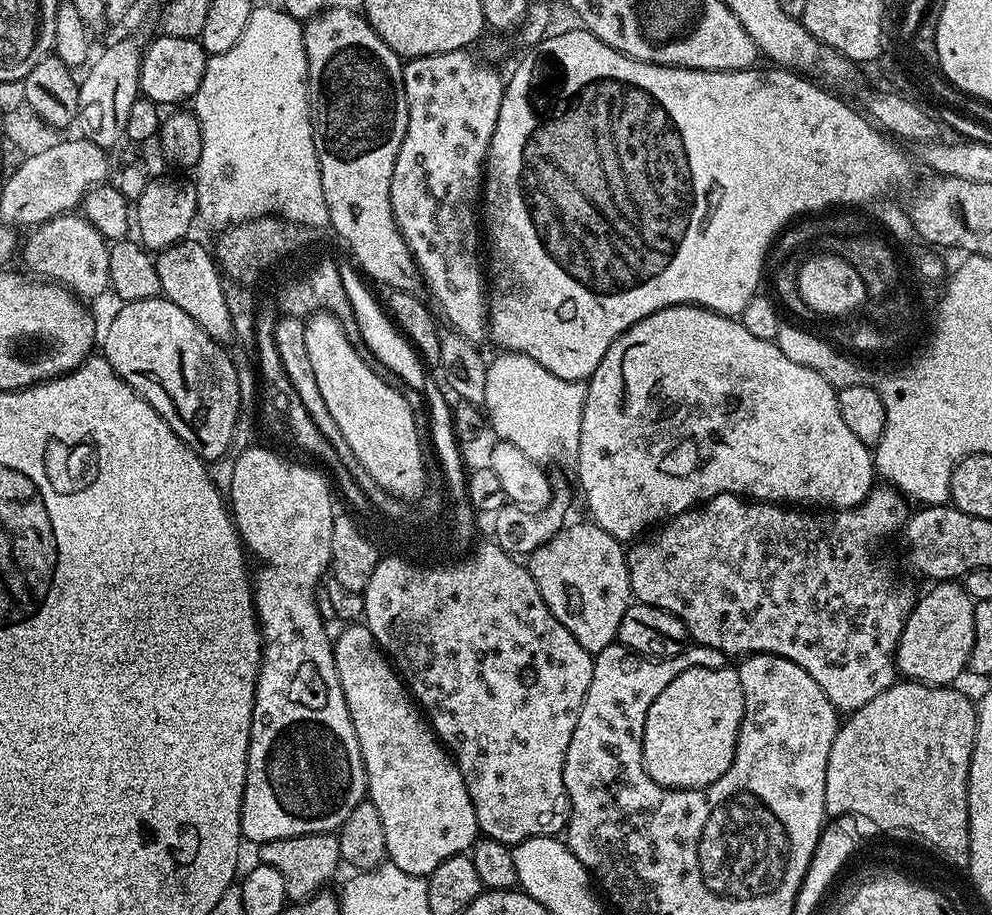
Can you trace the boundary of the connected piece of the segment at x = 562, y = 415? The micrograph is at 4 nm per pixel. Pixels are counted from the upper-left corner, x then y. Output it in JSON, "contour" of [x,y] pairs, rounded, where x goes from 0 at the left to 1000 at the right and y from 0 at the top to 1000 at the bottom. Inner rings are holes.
{"contour":[[[505,384],[490,404],[490,435],[486,443],[491,462],[503,480],[522,487],[538,505],[580,508],[585,475],[590,421],[563,413],[550,400],[525,385]]]}

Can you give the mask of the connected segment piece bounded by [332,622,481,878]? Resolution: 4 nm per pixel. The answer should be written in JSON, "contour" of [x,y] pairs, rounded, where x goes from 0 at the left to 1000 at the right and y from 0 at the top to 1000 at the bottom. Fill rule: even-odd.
{"contour":[[[355,680],[347,685],[349,686],[344,689],[343,696],[341,694],[338,696],[335,714],[337,715],[337,723],[341,732],[341,745],[345,745],[345,758],[349,763],[349,772],[353,776],[353,787],[357,789],[357,800],[361,802],[361,813],[365,820],[367,840],[371,847],[371,864],[369,870],[373,878],[381,885],[381,894],[385,894],[385,907],[389,907],[390,939],[397,946],[401,946],[401,951],[409,951],[409,955],[417,955],[418,957],[430,960],[438,950],[446,946],[446,942],[450,942],[450,938],[471,932],[480,922],[485,908],[482,903],[482,894],[478,890],[478,877],[470,863],[470,855],[462,842],[460,832],[456,830],[452,819],[445,813],[443,804],[435,799],[434,790],[429,789],[424,775],[421,773],[419,766],[415,764],[407,744],[403,742],[387,709],[383,707],[382,702],[377,697],[377,693],[373,693],[370,682]]]}

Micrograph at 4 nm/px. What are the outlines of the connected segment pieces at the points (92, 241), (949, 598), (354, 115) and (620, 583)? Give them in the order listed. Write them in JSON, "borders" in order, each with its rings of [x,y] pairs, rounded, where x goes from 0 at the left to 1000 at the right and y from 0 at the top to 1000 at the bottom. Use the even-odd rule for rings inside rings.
{"borders":[[[[61,234],[45,240],[43,245],[33,248],[32,256],[22,267],[25,294],[46,297],[46,308],[63,310],[86,329],[93,330],[96,323],[110,318],[111,270],[105,256],[91,244],[83,234]]],[[[944,636],[928,656],[919,661],[919,669],[913,675],[907,705],[903,708],[903,732],[911,743],[921,743],[924,748],[940,748],[943,752],[960,750],[968,738],[973,738],[978,710],[982,710],[982,667],[984,657],[974,649],[971,637]]],[[[331,7],[322,17],[316,17],[305,27],[306,54],[310,64],[310,120],[319,152],[331,244],[334,252],[339,252],[351,266],[360,285],[355,284],[372,307],[380,306],[391,317],[419,319],[425,310],[423,295],[401,251],[393,225],[397,177],[405,160],[405,151],[409,151],[411,132],[407,70],[405,62],[393,55],[393,50],[389,50],[389,46],[385,46],[382,37],[371,27],[370,21],[362,12],[359,13]]],[[[600,570],[592,572],[574,572],[566,577],[563,585],[554,588],[554,592],[550,592],[542,602],[531,609],[530,620],[536,626],[554,671],[558,671],[558,675],[563,675],[563,680],[567,680],[567,684],[571,684],[571,689],[575,689],[575,693],[583,697],[590,710],[600,715],[611,710],[611,706],[622,703],[621,694],[627,673],[631,671],[633,661],[638,659],[639,652],[630,596],[603,576]]]]}

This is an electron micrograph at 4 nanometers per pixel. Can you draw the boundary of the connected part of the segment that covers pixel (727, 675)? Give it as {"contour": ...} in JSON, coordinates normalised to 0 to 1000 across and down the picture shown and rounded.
{"contour":[[[697,729],[663,758],[648,798],[648,835],[657,854],[669,861],[710,861],[736,839],[751,778],[751,754],[745,733],[734,729]]]}

